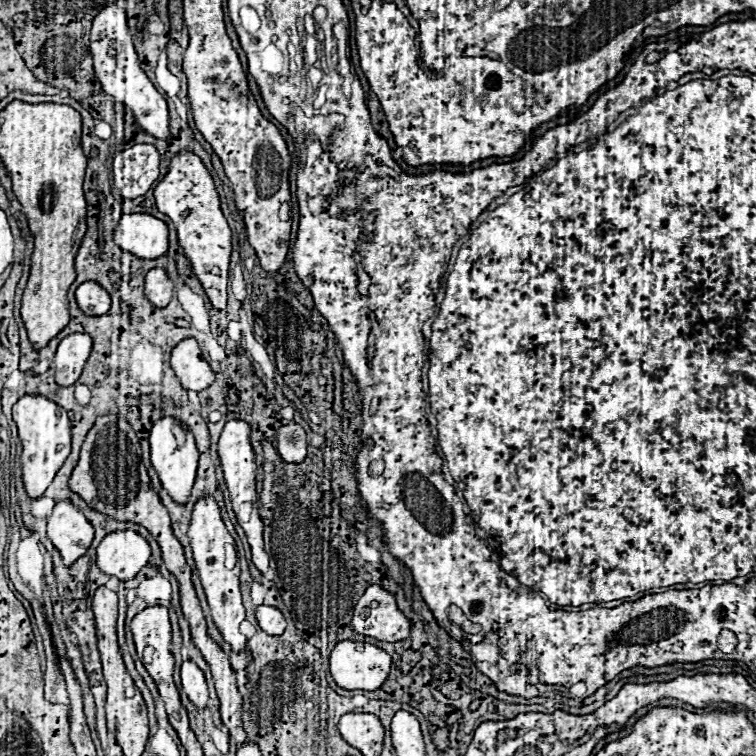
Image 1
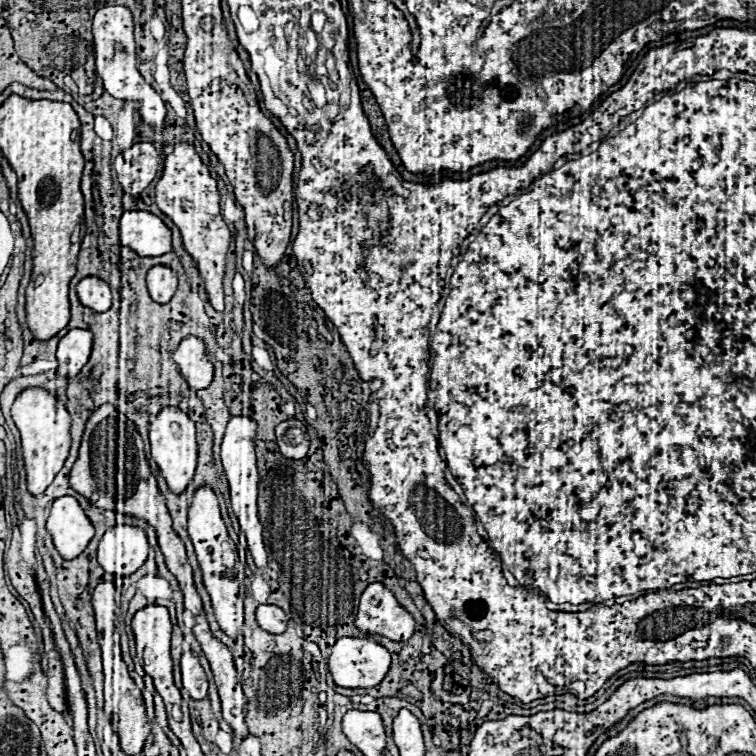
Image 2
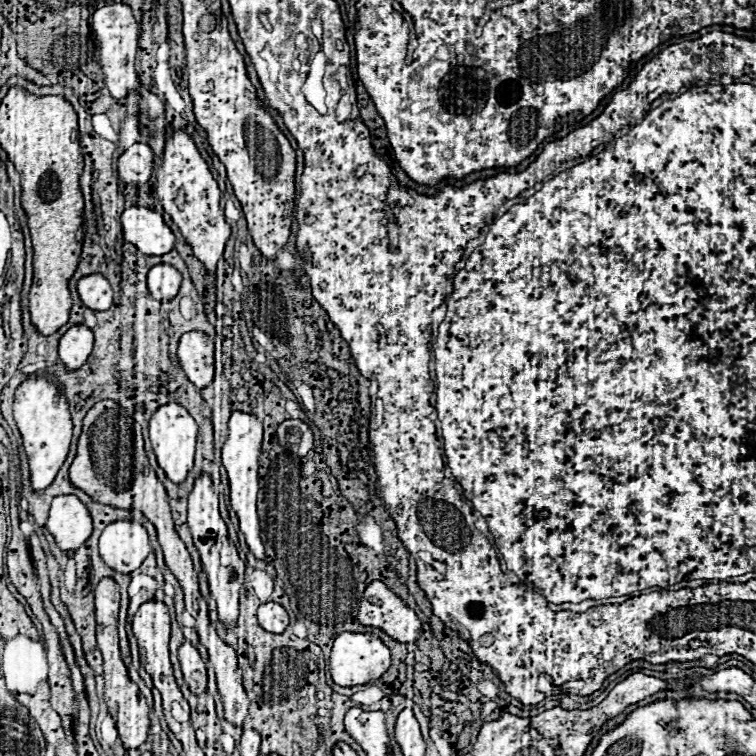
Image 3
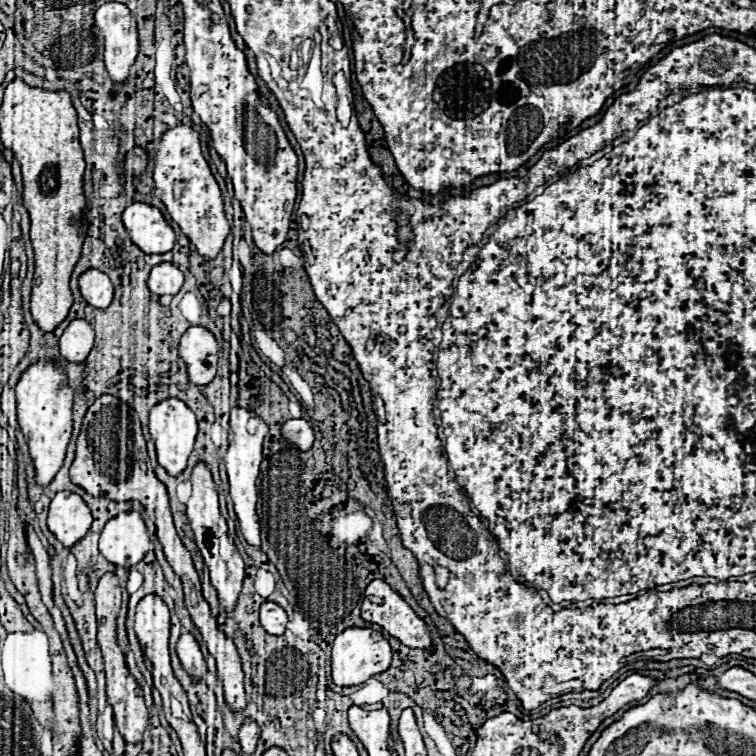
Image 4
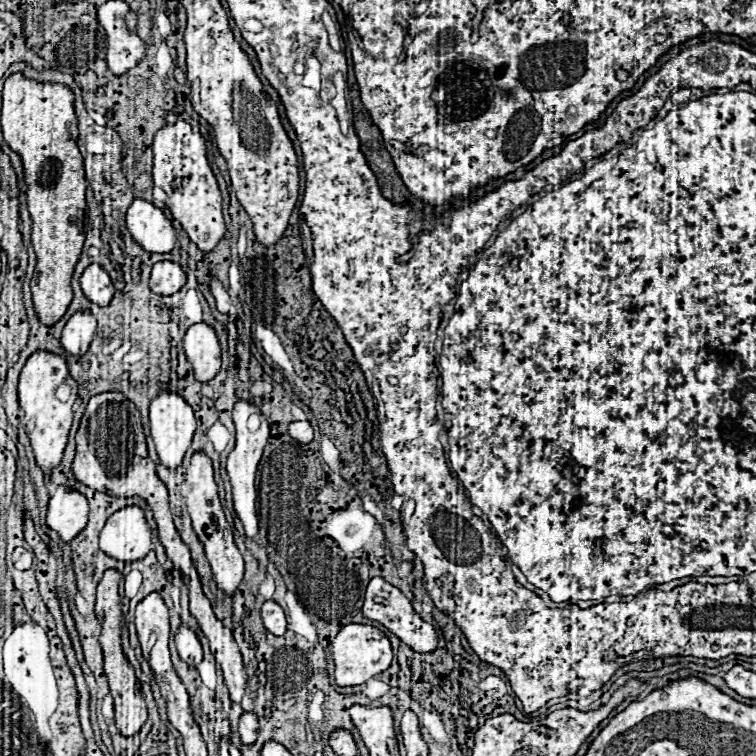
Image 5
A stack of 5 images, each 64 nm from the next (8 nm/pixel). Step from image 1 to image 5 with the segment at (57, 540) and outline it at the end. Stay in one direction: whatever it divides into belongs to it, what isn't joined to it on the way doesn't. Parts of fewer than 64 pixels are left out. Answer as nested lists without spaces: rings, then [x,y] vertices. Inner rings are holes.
[[[58,486],[48,502],[46,522],[60,534],[64,542],[70,542],[88,522],[88,500],[78,490]]]

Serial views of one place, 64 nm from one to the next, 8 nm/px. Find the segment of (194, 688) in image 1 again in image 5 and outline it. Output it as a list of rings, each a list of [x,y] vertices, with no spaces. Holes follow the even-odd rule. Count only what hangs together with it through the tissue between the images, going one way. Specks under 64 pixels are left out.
[[[180,626],[176,636],[174,636],[174,642],[176,642],[176,648],[180,652],[180,658],[190,664],[190,666],[198,666],[200,660],[202,660],[202,646],[200,646],[200,640],[198,636],[194,634],[194,630],[190,630],[188,626]]]

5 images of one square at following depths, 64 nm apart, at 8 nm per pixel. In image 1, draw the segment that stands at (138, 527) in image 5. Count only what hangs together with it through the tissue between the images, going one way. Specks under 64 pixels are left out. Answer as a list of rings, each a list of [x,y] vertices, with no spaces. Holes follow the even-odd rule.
[[[116,530],[98,546],[98,566],[120,580],[134,578],[150,558],[148,542],[134,530]]]

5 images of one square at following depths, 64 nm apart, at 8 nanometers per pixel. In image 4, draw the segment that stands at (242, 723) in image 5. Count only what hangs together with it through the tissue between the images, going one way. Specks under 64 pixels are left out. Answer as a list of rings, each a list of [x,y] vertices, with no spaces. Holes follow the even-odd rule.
[[[248,718],[238,730],[238,740],[242,744],[244,754],[252,754],[252,748],[256,748],[258,738],[260,738],[260,728],[258,728],[258,724],[254,720]]]

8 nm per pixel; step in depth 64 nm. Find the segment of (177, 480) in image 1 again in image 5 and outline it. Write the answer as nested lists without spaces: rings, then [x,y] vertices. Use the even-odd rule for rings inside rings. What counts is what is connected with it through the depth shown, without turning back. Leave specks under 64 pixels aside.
[[[162,392],[150,402],[150,434],[164,466],[178,468],[192,444],[194,430],[194,412],[182,396]]]

